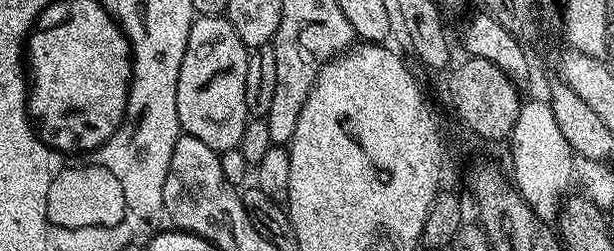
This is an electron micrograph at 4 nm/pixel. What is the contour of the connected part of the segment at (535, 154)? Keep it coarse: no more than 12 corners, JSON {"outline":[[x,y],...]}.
{"outline":[[526,100],[509,141],[515,188],[556,224],[575,152],[550,102]]}

